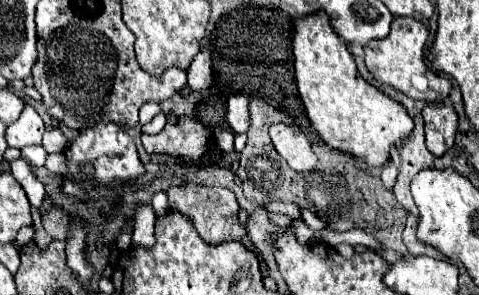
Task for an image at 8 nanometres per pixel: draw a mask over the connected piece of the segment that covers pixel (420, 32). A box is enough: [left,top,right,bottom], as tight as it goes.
[365,18,451,102]

